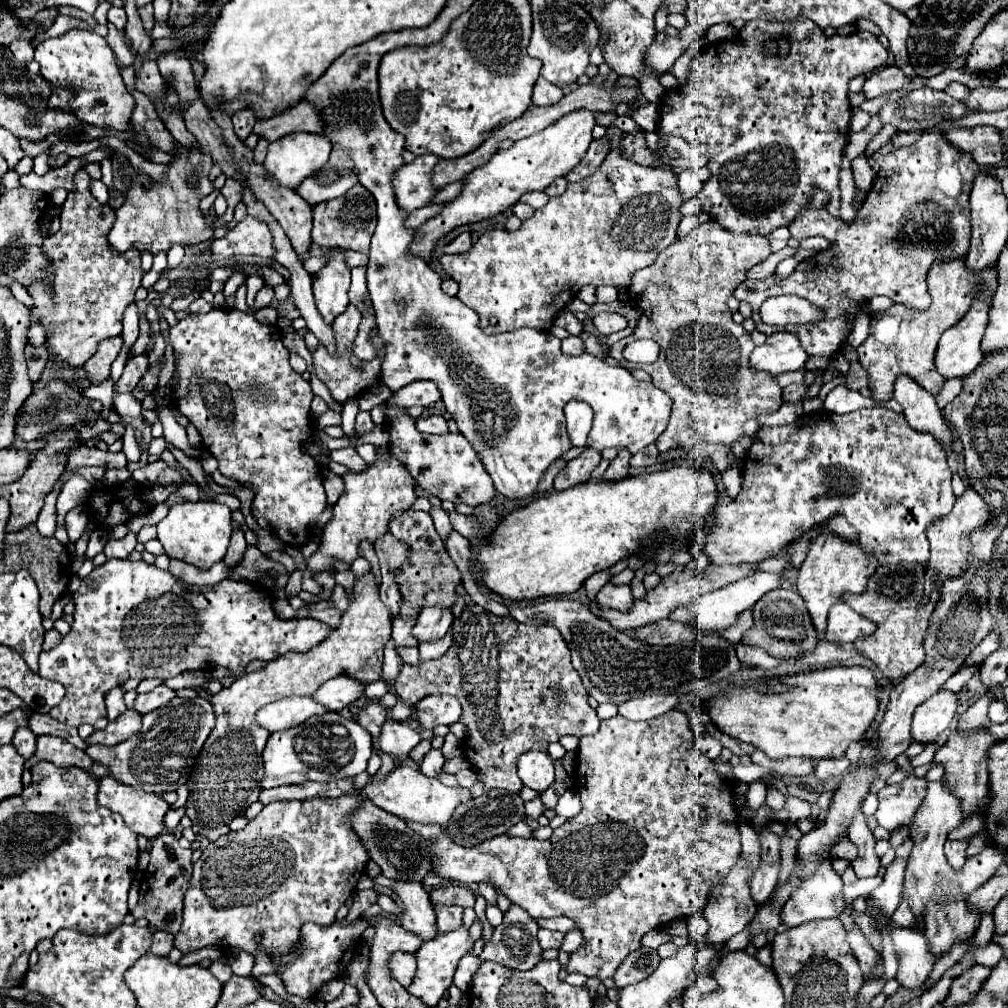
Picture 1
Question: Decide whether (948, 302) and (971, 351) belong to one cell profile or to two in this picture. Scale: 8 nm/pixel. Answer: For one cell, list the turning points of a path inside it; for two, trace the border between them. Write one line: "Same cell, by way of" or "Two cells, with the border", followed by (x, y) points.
Two cells, with the border (946, 380), (942, 375), (939, 375), (934, 362), (939, 339), (947, 329), (956, 325), (968, 313), (972, 304)

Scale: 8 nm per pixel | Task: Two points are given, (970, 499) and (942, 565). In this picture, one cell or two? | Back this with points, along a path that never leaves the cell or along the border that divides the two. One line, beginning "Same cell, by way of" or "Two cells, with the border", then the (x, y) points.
Same cell, by way of (960, 528)

